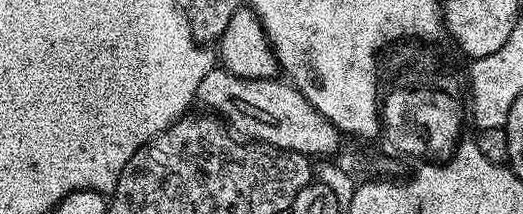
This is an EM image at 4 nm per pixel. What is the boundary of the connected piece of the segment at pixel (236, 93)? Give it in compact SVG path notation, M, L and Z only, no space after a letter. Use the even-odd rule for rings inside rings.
M216 66L213 70L210 70L208 72L207 76L204 76L203 80L201 80L200 84L198 85L197 92L195 94L195 97L197 98L197 101L200 103L203 102L203 107L206 107L207 109L210 109L211 111L214 111L217 115L220 115L225 121L231 126L231 129L241 137L244 137L248 140L257 141L259 143L270 145L274 147L280 147L284 148L285 150L290 151L298 151L301 154L306 155L309 158L317 157L316 154L322 154L318 156L330 156L334 153L337 153L339 151L340 140L342 140L342 134L341 131L339 131L335 126L332 124L331 121L329 121L322 113L320 113L318 110L314 109L309 101L305 98L305 96L299 92L299 90L295 89L291 83L288 83L287 81L280 82L280 79L278 78L242 78L237 77L233 73L231 73L229 70Z

